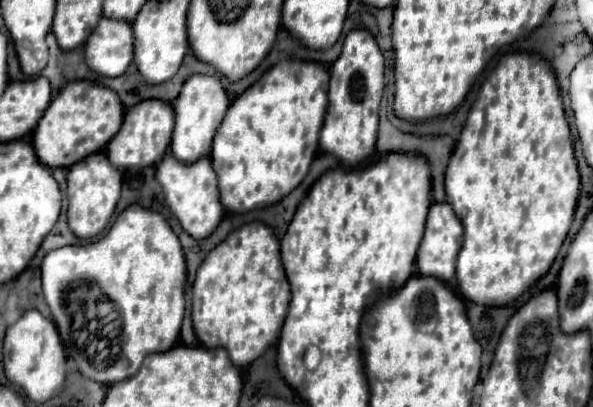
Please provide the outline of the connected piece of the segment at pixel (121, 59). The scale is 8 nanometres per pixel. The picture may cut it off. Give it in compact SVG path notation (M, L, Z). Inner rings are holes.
M102 17L86 41L86 63L104 77L122 75L132 61L132 25Z

